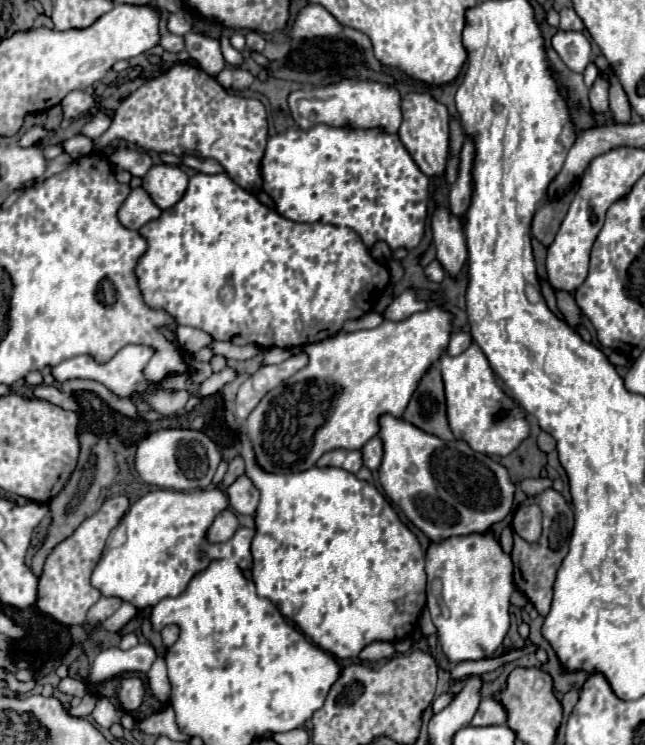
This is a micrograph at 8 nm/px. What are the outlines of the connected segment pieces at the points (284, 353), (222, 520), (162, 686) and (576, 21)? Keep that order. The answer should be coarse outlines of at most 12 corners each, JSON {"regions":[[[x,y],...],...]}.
{"regions":[[[267,348],[261,366],[279,364],[301,348]],[[225,510],[209,528],[209,542],[225,542],[239,526],[237,516]],[[157,658],[147,672],[153,694],[169,700],[165,660]],[[563,8],[561,30],[585,32],[585,24],[573,8]]]}

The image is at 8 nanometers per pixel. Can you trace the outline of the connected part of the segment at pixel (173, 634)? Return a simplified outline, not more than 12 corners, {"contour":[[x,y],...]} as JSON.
{"contour":[[177,626],[161,630],[163,646],[171,648],[179,638]]}

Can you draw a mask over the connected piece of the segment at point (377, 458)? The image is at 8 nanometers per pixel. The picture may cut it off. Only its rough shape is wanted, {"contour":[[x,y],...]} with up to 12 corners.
{"contour":[[379,436],[363,446],[363,464],[377,470],[383,460]]}

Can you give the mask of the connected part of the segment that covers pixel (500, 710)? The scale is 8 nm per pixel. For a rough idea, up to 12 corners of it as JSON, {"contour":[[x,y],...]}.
{"contour":[[493,698],[481,700],[473,726],[507,722],[507,710]]}

